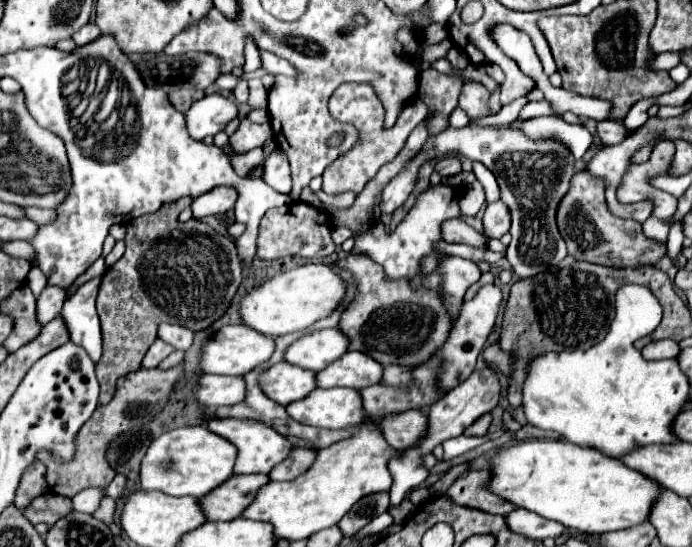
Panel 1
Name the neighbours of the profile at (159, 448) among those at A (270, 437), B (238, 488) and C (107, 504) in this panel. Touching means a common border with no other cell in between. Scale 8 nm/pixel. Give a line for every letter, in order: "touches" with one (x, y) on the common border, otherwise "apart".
A: touches (227, 440)
B: touches (216, 486)
C: apart

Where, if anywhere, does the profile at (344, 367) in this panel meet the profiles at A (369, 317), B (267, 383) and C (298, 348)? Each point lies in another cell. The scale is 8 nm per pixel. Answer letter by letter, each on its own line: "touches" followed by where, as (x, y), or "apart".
A: touches (368, 355)
B: touches (315, 380)
C: touches (333, 361)

